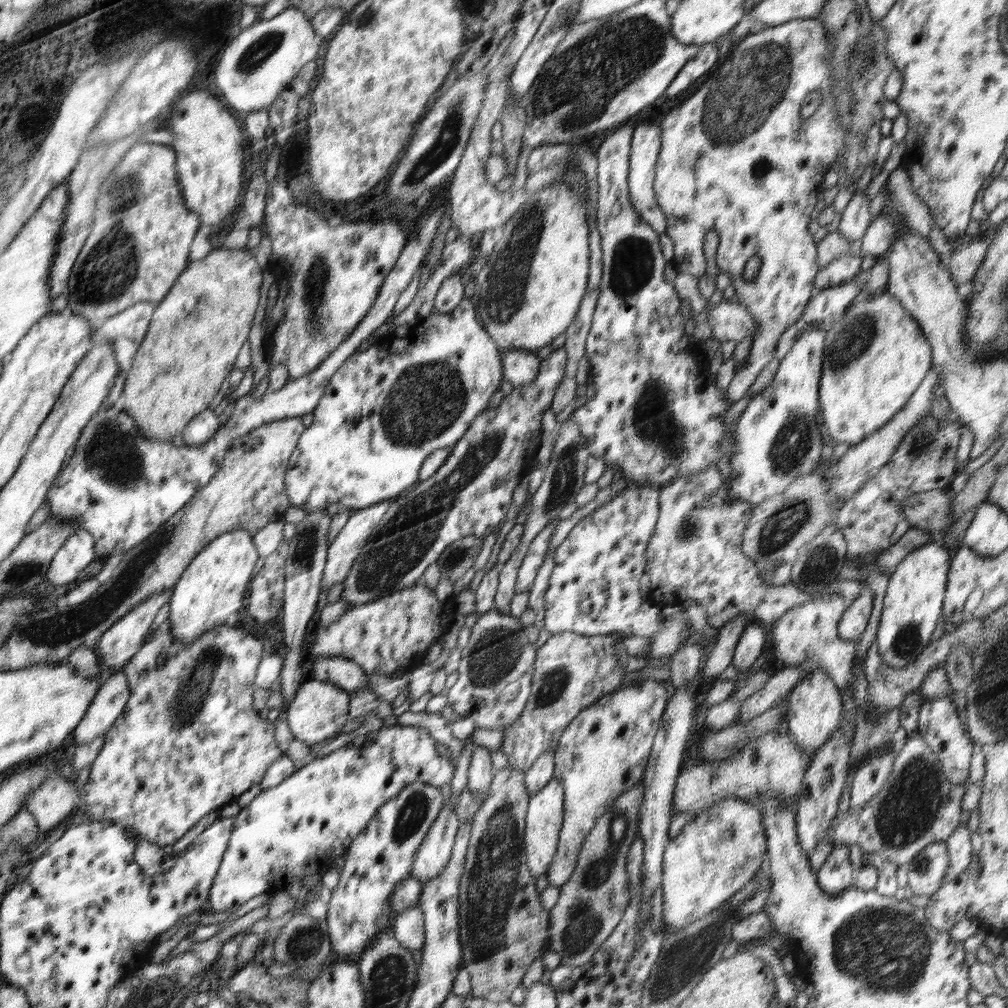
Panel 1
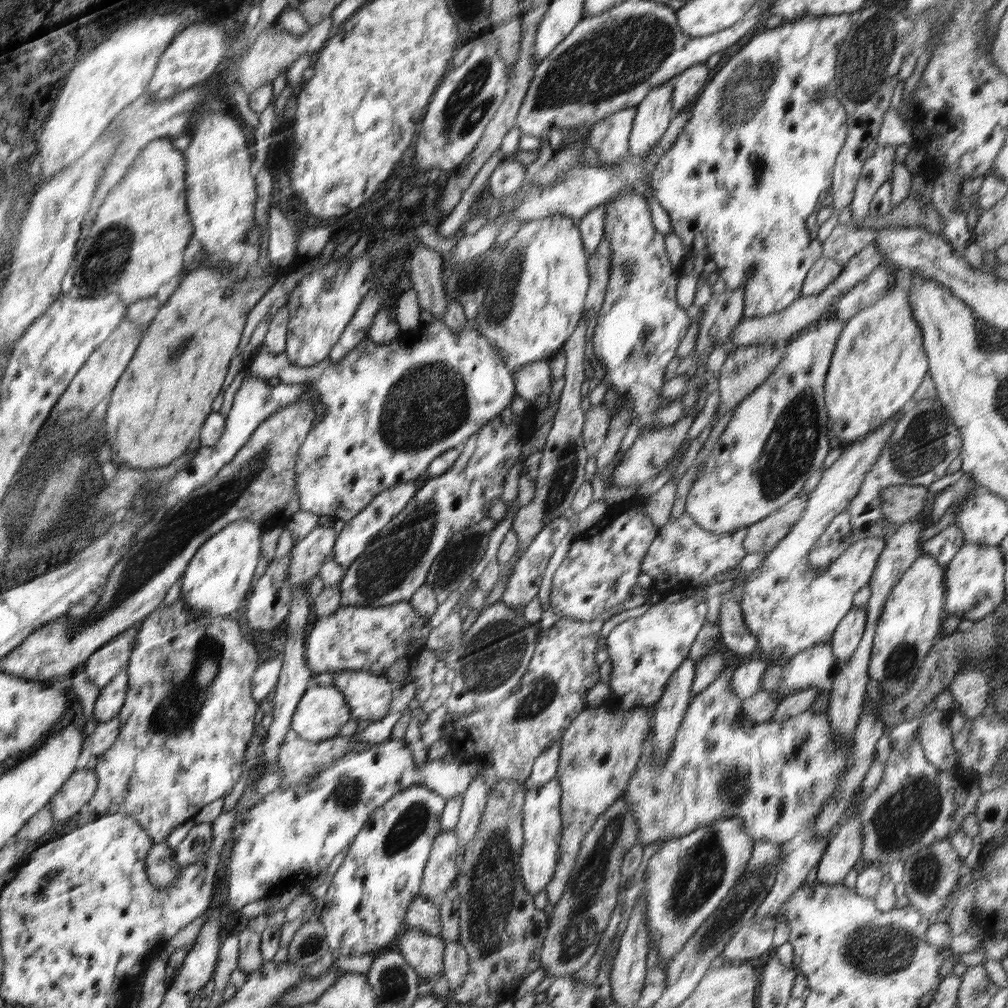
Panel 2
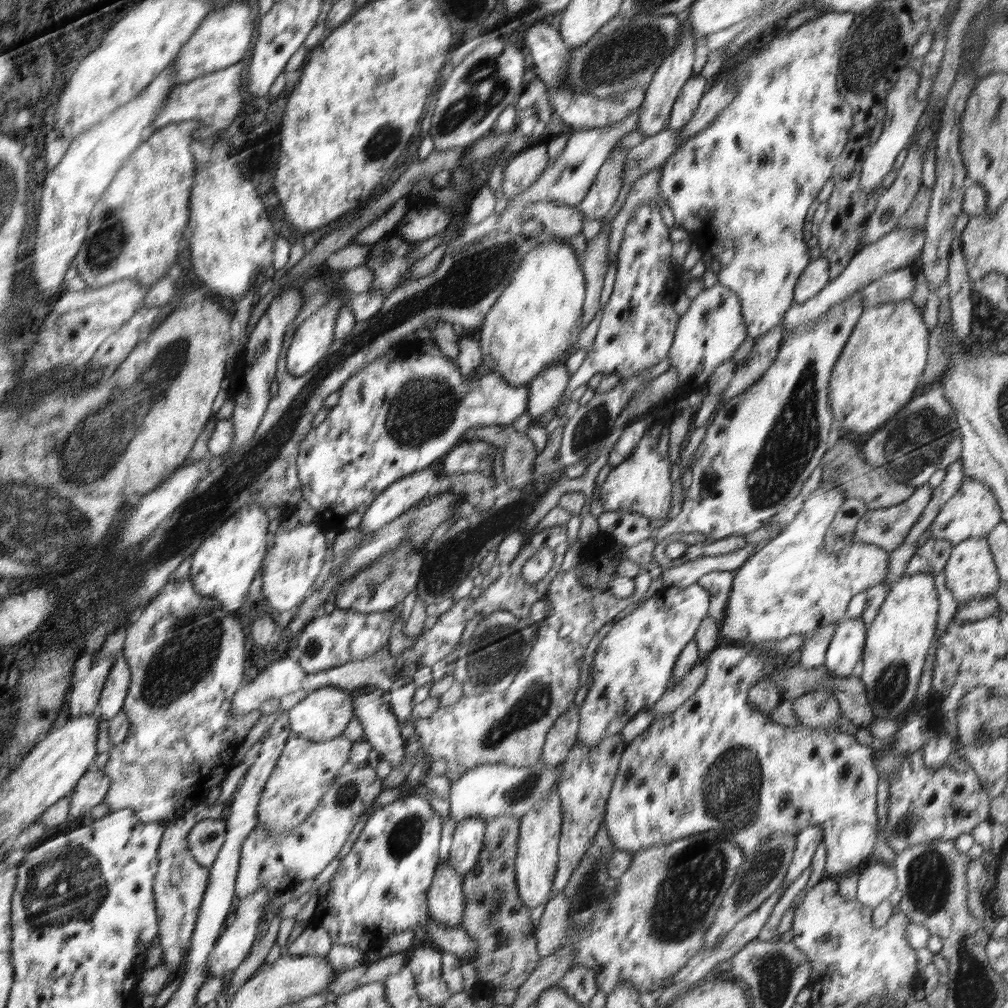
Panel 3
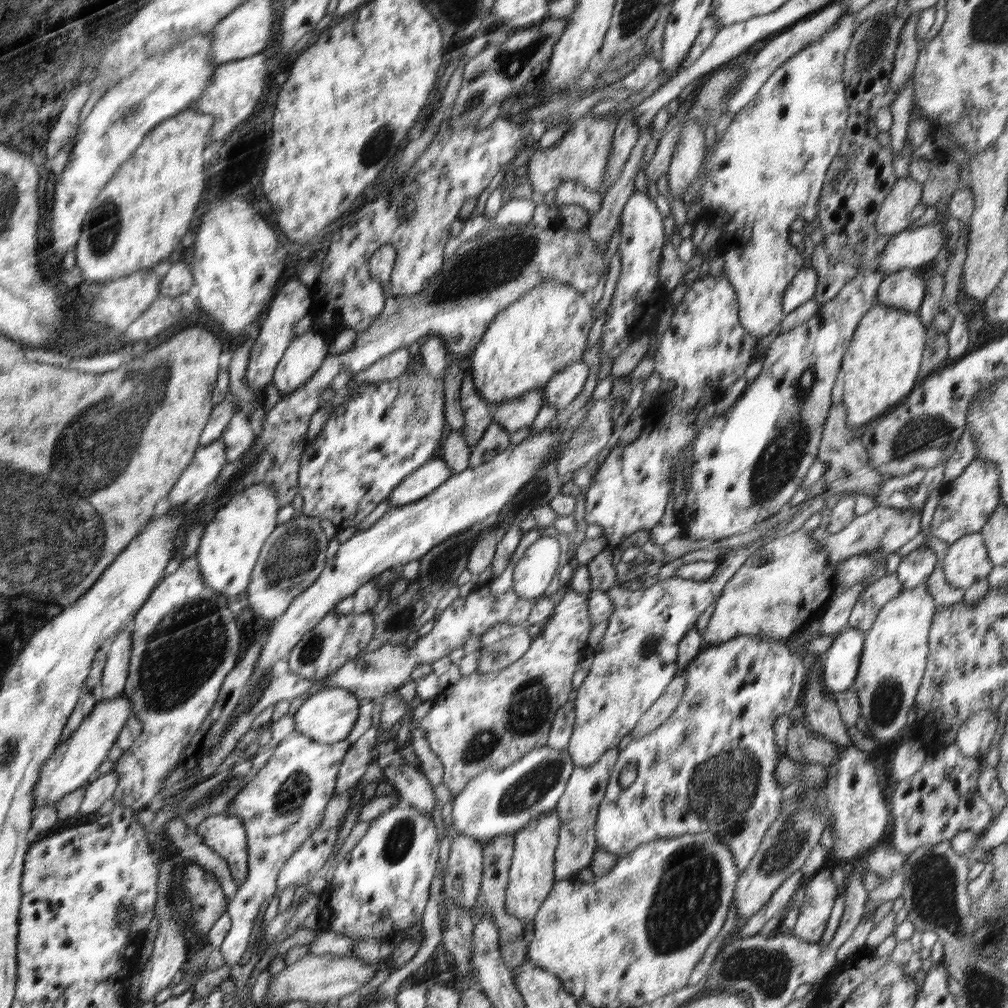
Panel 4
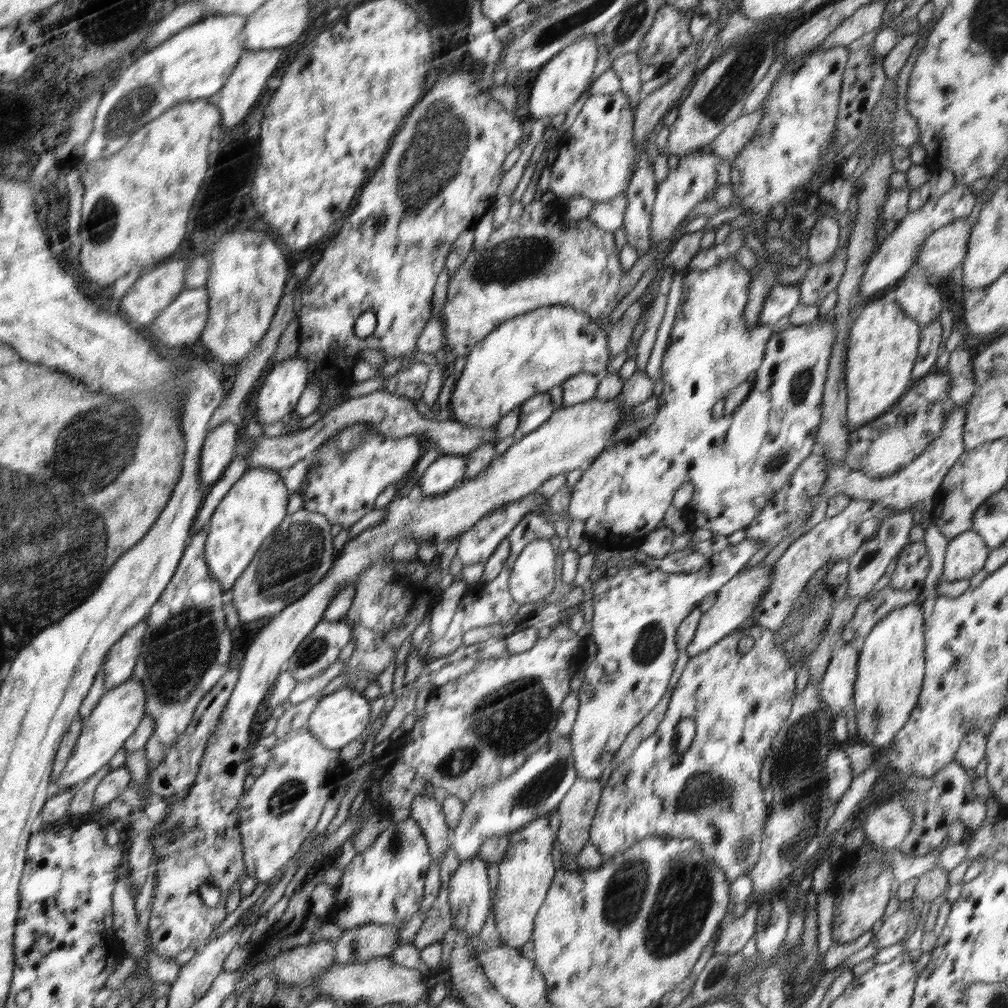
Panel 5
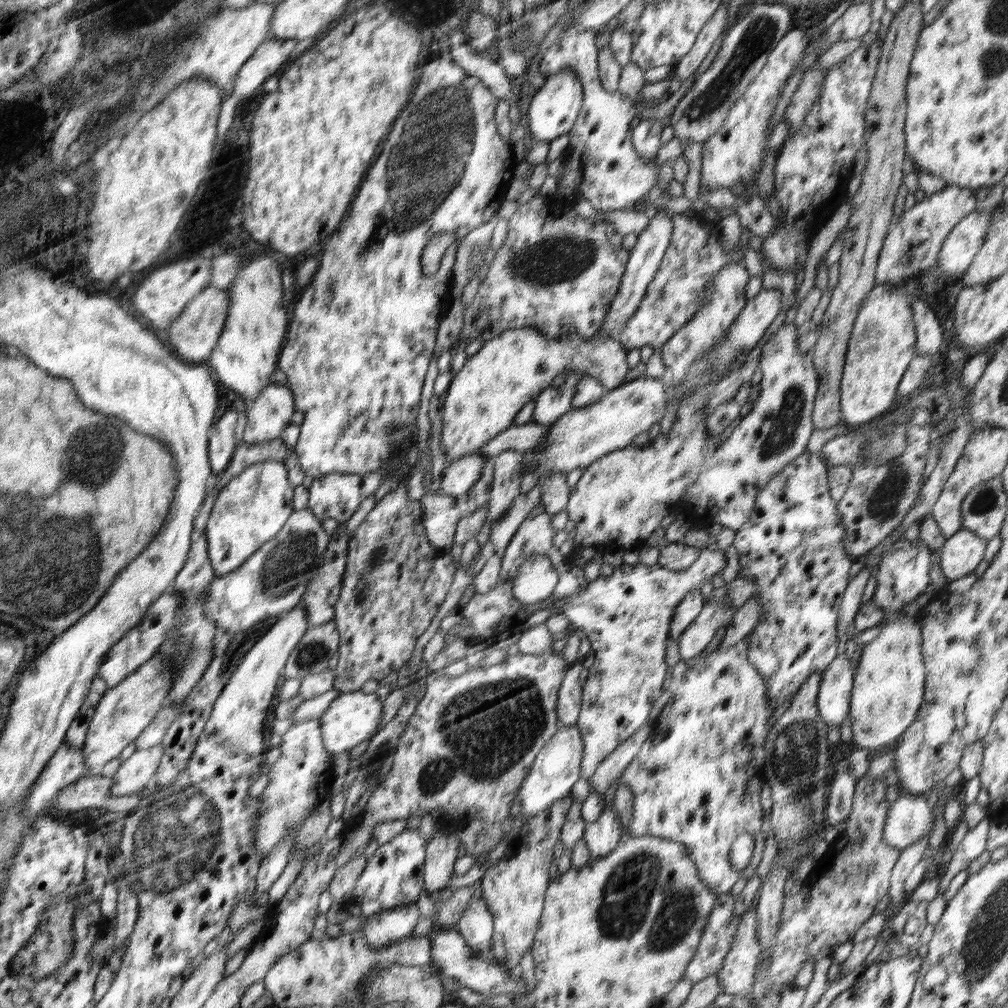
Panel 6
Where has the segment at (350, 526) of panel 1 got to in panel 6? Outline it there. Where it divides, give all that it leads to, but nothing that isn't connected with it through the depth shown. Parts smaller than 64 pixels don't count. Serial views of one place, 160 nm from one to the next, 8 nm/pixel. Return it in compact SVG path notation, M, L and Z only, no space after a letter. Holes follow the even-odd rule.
M476 452L446 463L444 475L440 479L440 492L444 495L461 496L480 480L487 457Z

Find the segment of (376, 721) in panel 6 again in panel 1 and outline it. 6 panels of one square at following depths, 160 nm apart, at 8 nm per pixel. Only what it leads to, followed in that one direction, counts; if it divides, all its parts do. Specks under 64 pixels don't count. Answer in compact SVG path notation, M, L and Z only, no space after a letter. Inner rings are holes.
M307 677L299 686L294 701L288 705L283 713L286 715L287 723L290 725L294 738L302 740L308 745L317 746L324 743L324 738L336 734L344 726L344 722L348 720L350 696L346 694L346 691L346 689L330 682Z

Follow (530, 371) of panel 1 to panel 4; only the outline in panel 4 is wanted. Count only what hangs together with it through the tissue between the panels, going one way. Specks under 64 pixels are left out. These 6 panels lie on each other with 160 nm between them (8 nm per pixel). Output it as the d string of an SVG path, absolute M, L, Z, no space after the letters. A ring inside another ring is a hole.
M582 360L568 365L564 371L555 374L542 388L543 406L551 404L556 410L566 408L584 388L588 366Z

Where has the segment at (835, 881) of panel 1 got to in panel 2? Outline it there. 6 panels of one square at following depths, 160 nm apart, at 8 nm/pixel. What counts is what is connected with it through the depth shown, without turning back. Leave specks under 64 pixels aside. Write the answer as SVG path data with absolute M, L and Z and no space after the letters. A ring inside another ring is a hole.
M858 804L858 811L855 811L846 823L838 829L836 836L832 837L832 840L827 844L826 850L823 852L822 858L820 858L818 865L818 871L816 884L823 886L824 884L833 885L842 882L845 876L853 869L858 858L860 858L862 850L862 830L863 826L860 820L860 806Z

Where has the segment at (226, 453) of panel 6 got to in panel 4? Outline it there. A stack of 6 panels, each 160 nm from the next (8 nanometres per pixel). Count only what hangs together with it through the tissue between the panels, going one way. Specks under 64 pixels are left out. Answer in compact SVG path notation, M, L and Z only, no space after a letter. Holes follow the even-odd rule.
M222 439L199 447L190 466L180 475L179 482L169 492L168 502L172 507L192 503L218 478L227 463Z

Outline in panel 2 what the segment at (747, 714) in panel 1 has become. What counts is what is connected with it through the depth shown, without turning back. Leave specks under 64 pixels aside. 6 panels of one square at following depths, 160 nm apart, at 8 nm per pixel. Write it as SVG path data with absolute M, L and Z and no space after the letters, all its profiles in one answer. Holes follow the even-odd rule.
M830 643L815 644L788 661L783 669L781 683L772 694L780 702L794 693L814 687L824 693L831 693L832 676L838 666Z

